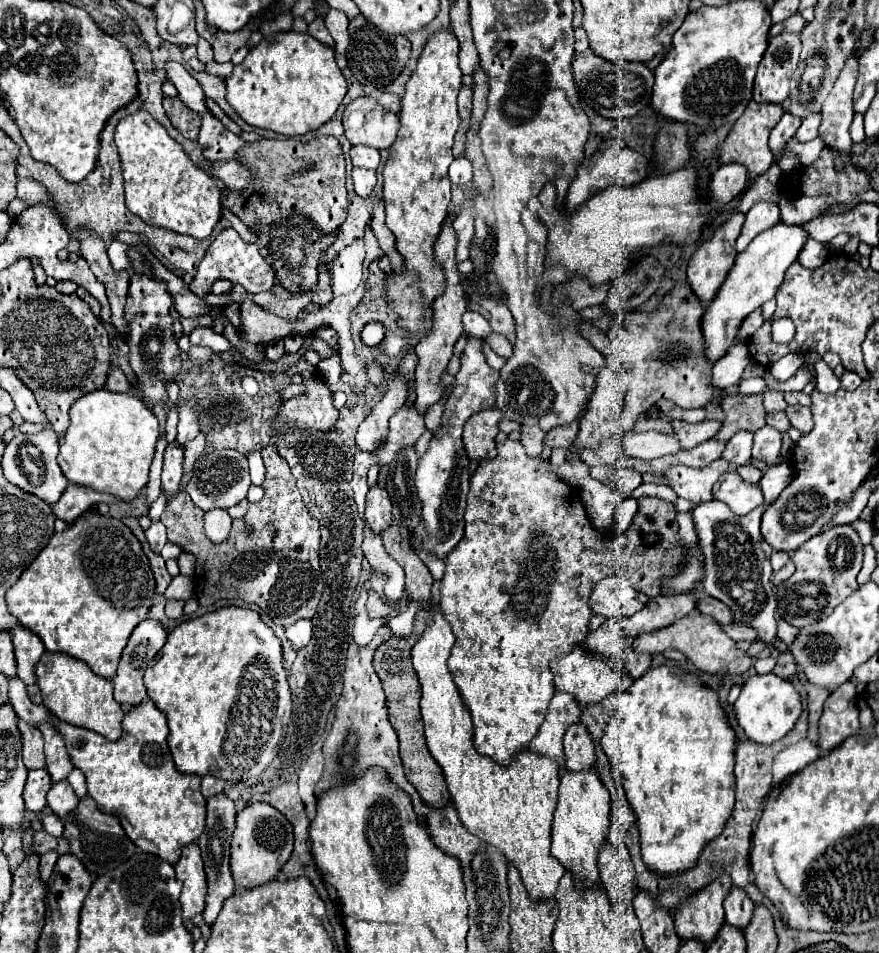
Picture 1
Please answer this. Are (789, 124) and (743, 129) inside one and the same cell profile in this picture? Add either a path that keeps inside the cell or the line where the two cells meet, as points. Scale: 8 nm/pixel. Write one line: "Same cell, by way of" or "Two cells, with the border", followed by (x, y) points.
Two cells, with the border (775, 157), (769, 145), (769, 137), (776, 124), (782, 119), (786, 108)

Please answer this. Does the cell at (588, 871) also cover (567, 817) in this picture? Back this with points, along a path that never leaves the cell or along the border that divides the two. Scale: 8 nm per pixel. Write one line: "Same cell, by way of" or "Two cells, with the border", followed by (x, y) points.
Same cell, by way of (590, 850), (579, 841)

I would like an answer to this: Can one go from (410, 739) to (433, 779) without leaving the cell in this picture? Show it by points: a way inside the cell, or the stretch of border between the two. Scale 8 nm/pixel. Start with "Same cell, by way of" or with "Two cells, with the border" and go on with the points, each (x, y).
Same cell, by way of (422, 760)

